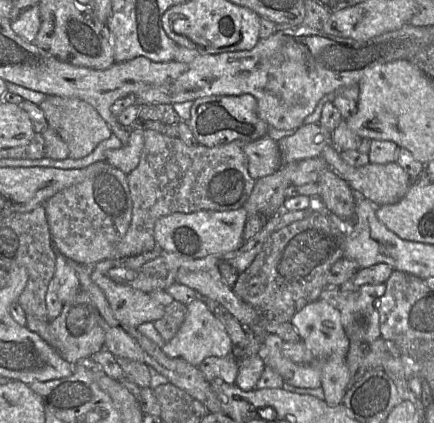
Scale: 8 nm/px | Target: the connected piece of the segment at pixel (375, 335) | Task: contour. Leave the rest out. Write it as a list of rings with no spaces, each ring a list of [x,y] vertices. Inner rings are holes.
[[[385,283],[365,285],[355,292],[341,292],[338,287],[328,287],[319,299],[339,311],[342,326],[349,339],[369,344],[381,337],[375,301],[385,290]]]

